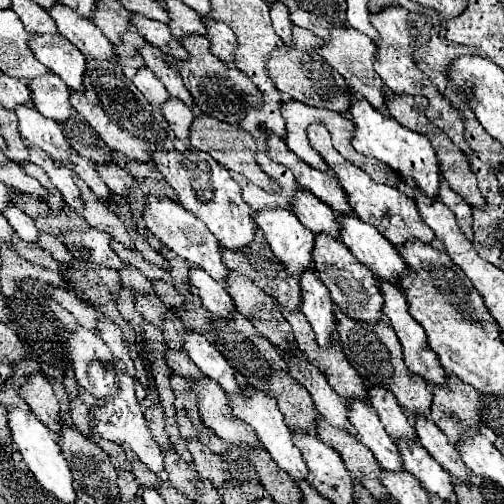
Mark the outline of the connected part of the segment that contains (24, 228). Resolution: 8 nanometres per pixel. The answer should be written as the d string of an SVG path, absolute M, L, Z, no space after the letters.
M10 206L10 210L6 210L4 216L8 218L10 226L16 230L16 234L18 234L22 240L26 240L26 242L30 242L30 244L36 244L36 242L40 240L40 230L36 228L34 220L28 218L20 208Z

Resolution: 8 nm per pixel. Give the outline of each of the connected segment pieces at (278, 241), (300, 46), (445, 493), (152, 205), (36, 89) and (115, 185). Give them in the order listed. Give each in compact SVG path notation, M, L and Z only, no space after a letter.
M260 210L254 218L272 252L286 266L288 276L300 278L304 272L316 272L312 262L314 234L300 224L296 214L286 210Z
M294 26L294 38L292 46L280 46L274 50L274 56L270 56L268 70L278 86L280 92L290 94L298 102L306 102L308 106L326 108L338 114L346 114L350 110L350 86L346 80L318 54L318 50L324 46L324 40L314 36L306 28Z
M396 442L402 454L404 470L414 474L420 484L446 502L456 502L456 492L450 474L422 448L418 442Z
M148 196L146 198L146 208L144 208L144 220L148 230L160 240L164 242L170 250L174 250L180 258L188 260L194 266L202 266L214 280L218 282L226 282L230 270L226 270L226 264L222 262L222 246L218 244L216 236L204 226L202 220L198 220L194 214L190 214L188 210L184 210L178 202L168 200L168 198L156 198L156 196Z
M56 74L36 78L34 82L28 82L28 86L32 90L34 108L42 116L52 118L56 122L64 122L76 114L70 104L70 88Z
M96 166L100 178L110 186L114 194L126 196L134 183L134 178L120 166Z

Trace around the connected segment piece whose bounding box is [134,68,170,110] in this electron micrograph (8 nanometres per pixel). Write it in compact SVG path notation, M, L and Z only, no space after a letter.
M150 68L138 70L136 76L134 76L134 84L136 84L136 88L146 96L146 100L148 100L154 108L158 108L158 110L164 106L164 102L170 100L168 90L166 90L164 84L152 74Z

